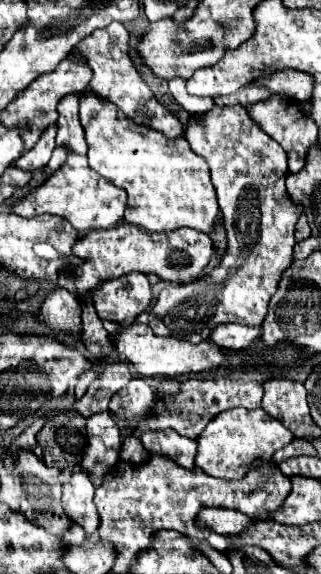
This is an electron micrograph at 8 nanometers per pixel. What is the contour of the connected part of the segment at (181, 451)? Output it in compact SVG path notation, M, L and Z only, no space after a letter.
M167 428L167 430L147 430L147 432L141 434L141 442L143 442L145 450L151 452L151 454L167 456L183 468L195 466L197 442L173 432L171 428Z

